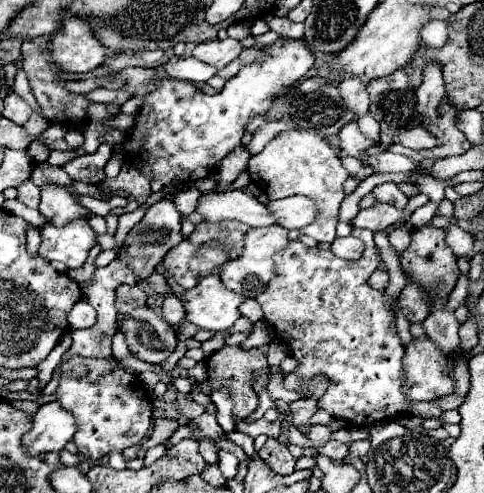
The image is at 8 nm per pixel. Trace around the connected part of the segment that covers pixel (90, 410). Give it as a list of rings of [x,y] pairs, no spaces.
[[[74,356],[66,364],[82,364],[88,368],[88,374],[78,378],[68,374],[72,370],[66,370],[64,366],[66,374],[62,374],[56,390],[56,402],[76,416],[76,434],[72,440],[78,452],[88,460],[100,460],[112,450],[122,452],[124,448],[138,444],[152,422],[152,404],[138,378],[128,374],[116,358]]]

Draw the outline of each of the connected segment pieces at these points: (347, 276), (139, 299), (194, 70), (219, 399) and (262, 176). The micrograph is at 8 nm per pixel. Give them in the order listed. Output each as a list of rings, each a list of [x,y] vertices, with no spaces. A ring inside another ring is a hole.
[[[352,228],[352,236],[364,240],[366,250],[364,256],[356,262],[342,260],[334,256],[330,250],[308,248],[300,240],[290,242],[284,252],[276,254],[276,272],[278,276],[268,284],[268,290],[256,296],[258,304],[264,310],[264,318],[270,326],[274,326],[276,336],[288,344],[292,356],[298,360],[296,374],[288,374],[284,378],[284,386],[298,394],[310,394],[310,390],[302,388],[304,380],[312,378],[328,378],[326,392],[318,398],[318,408],[330,412],[340,420],[348,420],[356,426],[372,426],[374,422],[384,422],[390,418],[398,418],[402,414],[414,414],[420,418],[440,418],[442,408],[438,400],[432,402],[412,402],[406,398],[402,386],[406,384],[404,378],[404,346],[394,326],[392,308],[388,308],[382,290],[374,290],[368,284],[368,278],[380,264],[378,248],[374,246],[372,232],[364,228]]]
[[[122,284],[116,290],[116,308],[118,308],[118,316],[122,316],[120,330],[126,334],[126,342],[132,356],[150,364],[162,364],[176,350],[176,332],[166,320],[162,320],[156,312],[152,312],[144,302],[146,302],[146,292],[140,288],[140,284],[134,286]]]
[[[178,58],[176,62],[168,62],[164,66],[166,74],[170,78],[176,80],[188,80],[188,82],[196,82],[196,84],[204,84],[208,78],[212,78],[218,70],[206,62],[200,62],[196,58]]]
[[[220,388],[210,394],[210,398],[216,406],[216,419],[225,432],[234,431],[234,416],[232,416],[232,394],[228,388]]]
[[[290,130],[280,132],[274,136],[266,148],[254,156],[250,156],[248,172],[252,182],[266,194],[270,200],[280,200],[284,196],[302,194],[316,200],[320,208],[320,216],[312,226],[304,228],[302,234],[316,238],[318,242],[332,242],[336,238],[336,222],[338,222],[338,208],[344,198],[344,180],[348,172],[340,164],[338,150],[326,140],[320,138],[316,132],[308,130]]]

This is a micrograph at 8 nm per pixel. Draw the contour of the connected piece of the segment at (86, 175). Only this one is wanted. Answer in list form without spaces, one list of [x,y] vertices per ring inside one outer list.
[[[104,142],[96,150],[96,154],[92,154],[92,156],[86,154],[86,156],[74,158],[74,160],[66,162],[62,168],[66,170],[66,174],[72,180],[82,180],[82,182],[88,182],[88,184],[98,184],[98,180],[106,178],[104,176],[104,166],[110,160],[112,150],[114,150],[114,144]]]

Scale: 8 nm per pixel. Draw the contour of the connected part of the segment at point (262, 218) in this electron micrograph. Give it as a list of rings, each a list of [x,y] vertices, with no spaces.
[[[246,190],[210,192],[198,200],[196,210],[208,222],[238,220],[238,222],[248,224],[250,228],[276,224],[276,216]]]

